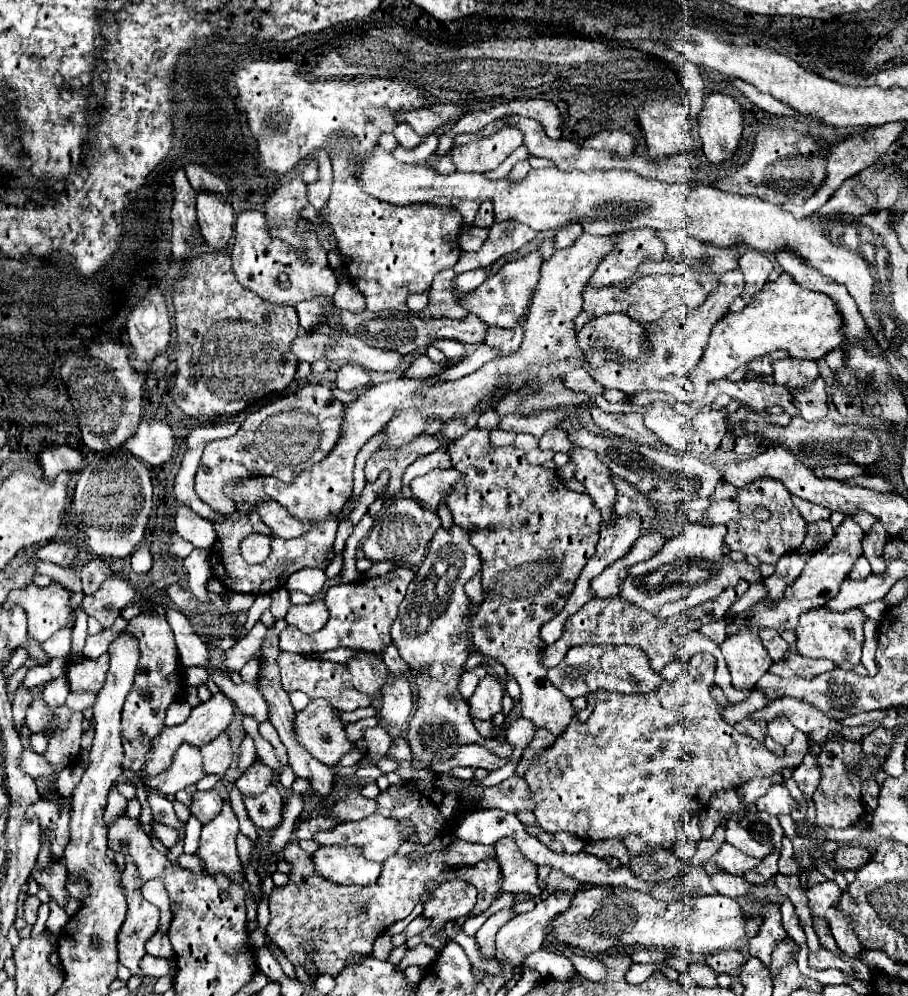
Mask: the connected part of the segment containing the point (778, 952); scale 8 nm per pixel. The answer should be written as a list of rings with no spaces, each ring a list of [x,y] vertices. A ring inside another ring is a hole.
[[[786,936],[786,938],[774,948],[774,952],[772,952],[772,962],[770,962],[770,966],[768,966],[772,980],[776,980],[776,978],[780,976],[780,970],[782,970],[784,966],[794,964],[798,952],[800,952],[800,948],[798,948],[798,944],[796,944],[790,936]]]

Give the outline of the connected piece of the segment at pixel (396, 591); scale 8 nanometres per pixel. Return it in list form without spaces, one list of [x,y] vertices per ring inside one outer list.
[[[394,568],[380,580],[358,580],[349,584],[330,586],[324,602],[330,610],[326,626],[314,636],[298,636],[298,632],[280,632],[280,650],[288,652],[326,652],[336,648],[362,648],[382,652],[390,640],[390,626],[398,616],[398,606],[414,578],[410,568]]]

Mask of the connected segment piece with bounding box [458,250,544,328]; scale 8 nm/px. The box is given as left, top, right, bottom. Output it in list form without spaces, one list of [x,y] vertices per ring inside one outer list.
[[[532,250],[522,258],[510,260],[494,276],[490,276],[480,288],[476,288],[474,292],[460,298],[458,304],[466,312],[470,312],[470,314],[478,316],[480,320],[484,320],[484,324],[496,324],[496,326],[514,328],[516,322],[520,320],[520,316],[524,314],[528,298],[532,296],[532,288],[536,286],[536,282],[540,278],[542,262],[544,262],[544,258],[542,258],[540,250]]]

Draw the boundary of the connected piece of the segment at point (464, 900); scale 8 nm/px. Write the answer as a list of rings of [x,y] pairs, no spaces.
[[[450,880],[438,886],[430,898],[424,904],[424,916],[432,918],[432,926],[424,930],[420,936],[424,938],[424,944],[430,944],[438,952],[444,948],[444,938],[436,938],[434,930],[438,926],[444,926],[450,920],[456,920],[458,916],[466,916],[476,906],[476,888],[464,880]]]

